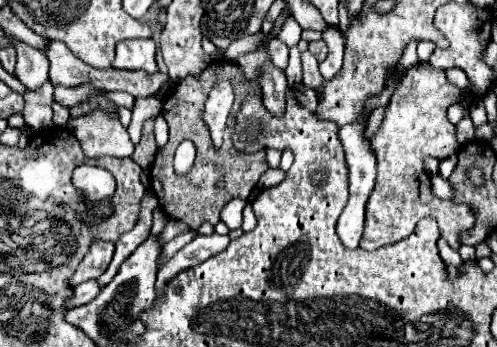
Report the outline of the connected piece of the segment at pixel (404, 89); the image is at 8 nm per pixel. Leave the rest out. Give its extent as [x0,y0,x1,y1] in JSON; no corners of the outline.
[358,63,474,251]

